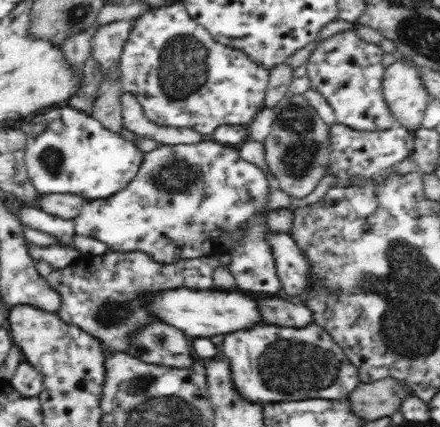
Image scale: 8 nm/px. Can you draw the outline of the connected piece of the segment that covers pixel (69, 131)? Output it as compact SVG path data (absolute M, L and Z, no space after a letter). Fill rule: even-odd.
M70 105L54 108L40 117L49 121L50 126L39 137L30 135L29 130L32 123L22 124L22 129L29 134L25 149L25 168L30 181L40 195L68 193L82 196L86 201L108 199L112 197L112 194L123 190L136 177L140 166L145 161L145 154L134 142L127 141L119 133L104 128L96 118L85 115L84 112L80 112Z

